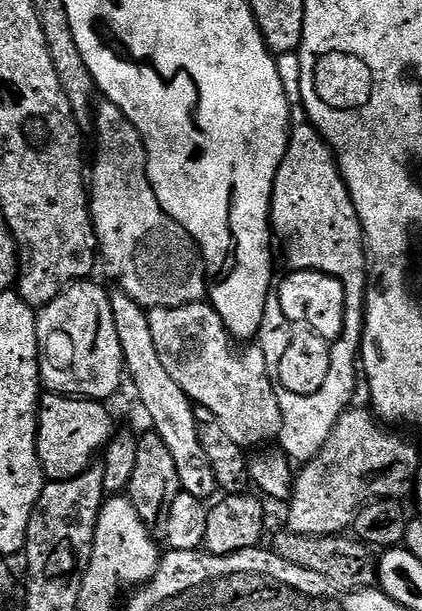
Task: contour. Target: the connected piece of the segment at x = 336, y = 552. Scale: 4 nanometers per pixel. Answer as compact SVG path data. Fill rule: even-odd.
M282 529L274 537L271 547L279 557L283 557L283 561L291 561L311 573L327 577L327 581L334 583L341 591L368 591L378 586L378 556L356 538L344 534L296 535L293 531Z

